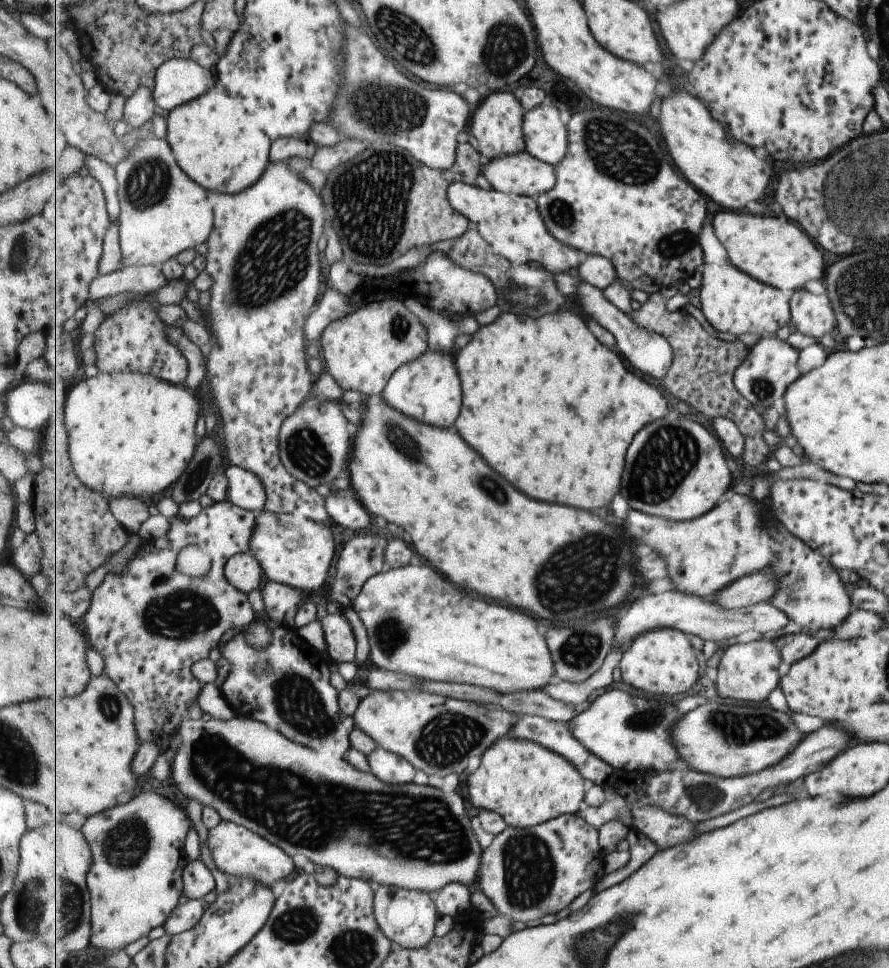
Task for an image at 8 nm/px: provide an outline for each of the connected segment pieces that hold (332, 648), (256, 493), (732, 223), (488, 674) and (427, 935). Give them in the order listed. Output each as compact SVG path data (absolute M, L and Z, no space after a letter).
M343 613L327 614L320 623L326 632L326 654L329 660L335 663L355 663L357 640L355 640L353 626L349 624L349 620L343 616Z
M229 464L226 470L229 477L228 498L237 506L261 513L268 503L268 492L261 480L249 469Z
M718 212L711 223L727 252L727 260L749 276L789 294L803 289L809 280L823 280L823 258L813 240L787 218L757 216L749 212Z
M429 566L388 567L385 572L372 576L360 590L353 609L366 627L370 659L377 667L388 671L427 680L475 684L501 694L541 691L556 675L551 650L545 636L539 632L539 622L535 618L517 608L473 598Z
M383 885L376 892L375 909L380 927L395 946L422 949L436 937L435 926L440 916L435 904L435 895L415 889Z

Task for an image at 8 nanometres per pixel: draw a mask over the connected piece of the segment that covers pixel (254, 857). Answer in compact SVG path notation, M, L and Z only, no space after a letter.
M222 820L215 828L208 831L207 845L216 868L223 872L229 880L232 878L249 878L256 880L259 885L275 886L279 880L291 876L295 872L295 860L283 852L279 846L271 844L263 836L251 832L245 826Z

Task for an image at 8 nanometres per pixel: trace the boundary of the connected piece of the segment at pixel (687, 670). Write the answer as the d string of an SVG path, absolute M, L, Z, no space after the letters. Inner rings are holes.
M660 628L636 636L621 659L621 680L651 694L685 694L699 678L699 662L690 637L678 628Z

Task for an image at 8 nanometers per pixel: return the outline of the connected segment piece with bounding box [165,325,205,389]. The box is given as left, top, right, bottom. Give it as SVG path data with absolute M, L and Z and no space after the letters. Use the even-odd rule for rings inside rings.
M167 325L165 332L167 332L167 338L169 338L169 340L181 350L181 354L187 358L189 376L187 376L184 385L189 389L195 389L205 376L204 352L183 335L180 327Z

